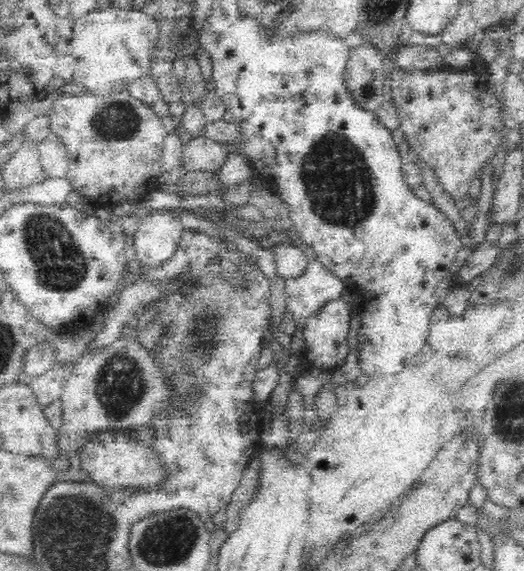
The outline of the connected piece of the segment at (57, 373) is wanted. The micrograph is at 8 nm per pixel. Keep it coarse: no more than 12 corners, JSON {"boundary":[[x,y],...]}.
{"boundary":[[58,363],[28,385],[43,408],[61,400],[74,363]]}

